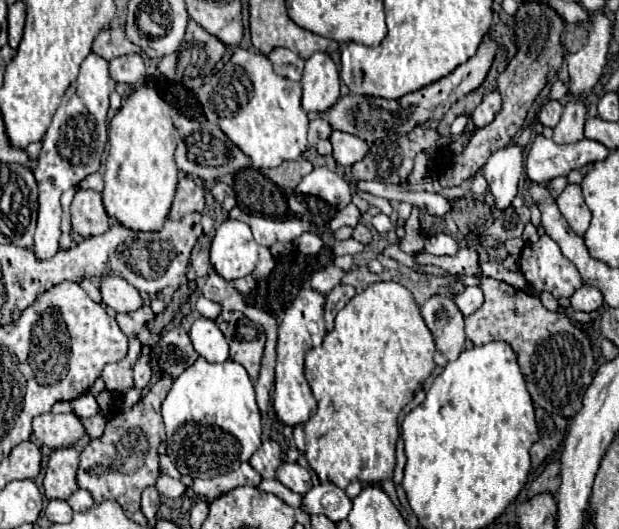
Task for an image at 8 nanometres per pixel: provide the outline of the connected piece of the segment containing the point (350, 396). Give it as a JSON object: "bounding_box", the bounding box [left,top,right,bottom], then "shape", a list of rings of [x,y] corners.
{"bounding_box":[305,282,435,488],"shape":[[[377,282],[371,284],[369,288],[365,288],[361,294],[357,294],[341,312],[337,312],[335,316],[335,328],[331,332],[325,334],[321,348],[313,348],[307,352],[305,356],[305,378],[313,390],[313,396],[317,400],[317,412],[305,422],[305,456],[309,466],[315,470],[315,474],[319,476],[321,482],[331,482],[339,488],[347,488],[353,480],[365,482],[365,484],[373,484],[373,482],[381,482],[381,480],[389,480],[393,478],[393,468],[395,468],[395,444],[397,444],[397,416],[399,412],[413,400],[415,390],[429,378],[429,374],[435,368],[433,362],[433,352],[435,352],[435,344],[433,344],[433,336],[429,332],[429,328],[425,326],[425,322],[421,320],[419,308],[411,296],[411,292],[407,288],[403,288],[397,282]]]}

